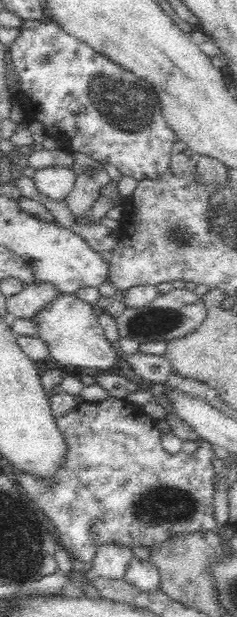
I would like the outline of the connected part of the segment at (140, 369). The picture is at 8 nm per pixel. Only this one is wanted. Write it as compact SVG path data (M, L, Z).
M134 353L125 356L125 362L135 372L135 378L148 380L150 383L165 383L172 374L172 364L164 356Z

